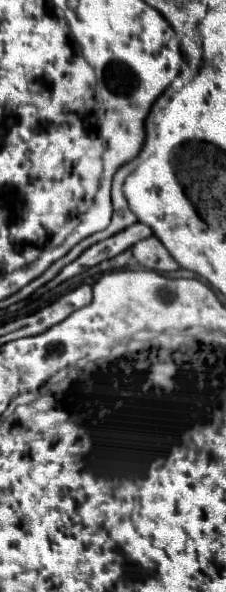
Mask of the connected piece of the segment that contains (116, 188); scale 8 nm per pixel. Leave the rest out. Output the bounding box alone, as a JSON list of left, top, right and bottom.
[82,169,136,243]

